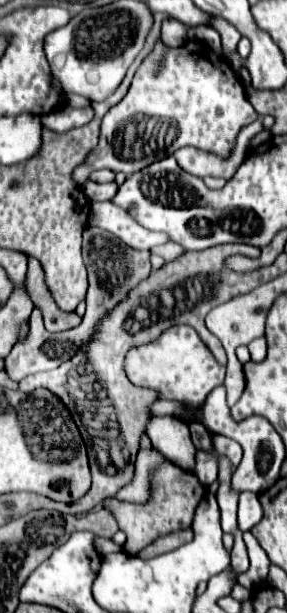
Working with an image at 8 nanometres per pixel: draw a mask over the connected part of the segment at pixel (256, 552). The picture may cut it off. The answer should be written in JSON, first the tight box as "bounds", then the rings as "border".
{"bounds":[237,531,269,589],"border":[[[245,531],[243,533],[243,540],[245,542],[247,551],[249,551],[249,569],[241,575],[237,575],[237,581],[247,587],[247,589],[253,589],[255,583],[261,583],[267,579],[267,573],[269,573],[269,557],[263,553],[261,545],[259,545],[257,539],[251,535],[251,531]]]}

